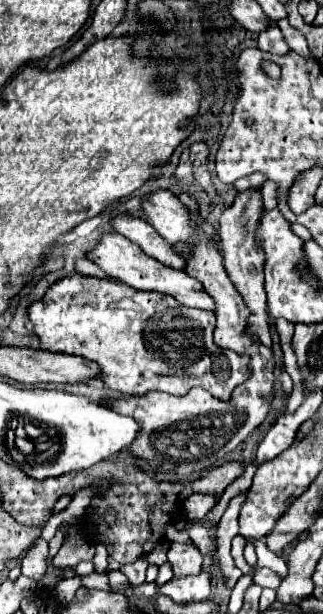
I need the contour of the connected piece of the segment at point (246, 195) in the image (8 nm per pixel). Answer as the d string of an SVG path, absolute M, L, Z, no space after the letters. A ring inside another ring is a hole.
M248 189L236 195L234 203L222 213L220 217L220 235L222 235L222 257L224 257L224 267L226 273L230 277L230 281L236 285L238 293L242 295L242 299L246 301L248 309L252 311L250 315L250 329L248 333L252 337L256 337L260 343L264 343L266 347L272 347L272 339L270 339L270 329L268 329L268 315L266 315L266 291L264 291L264 275L262 275L262 267L264 267L264 251L256 239L256 229L260 225L262 219L262 211L264 211L264 203L262 203L262 195L260 189Z

